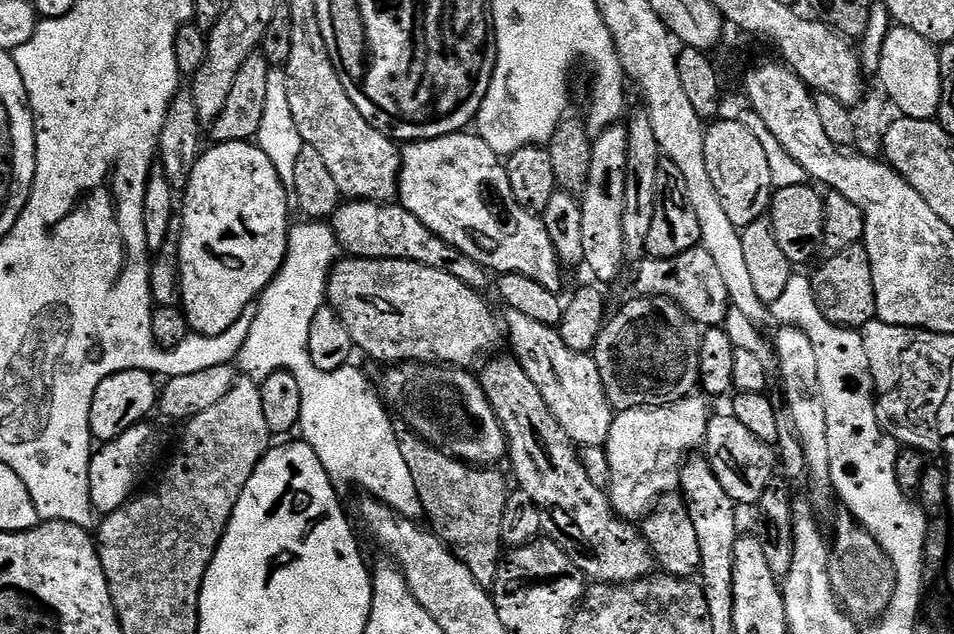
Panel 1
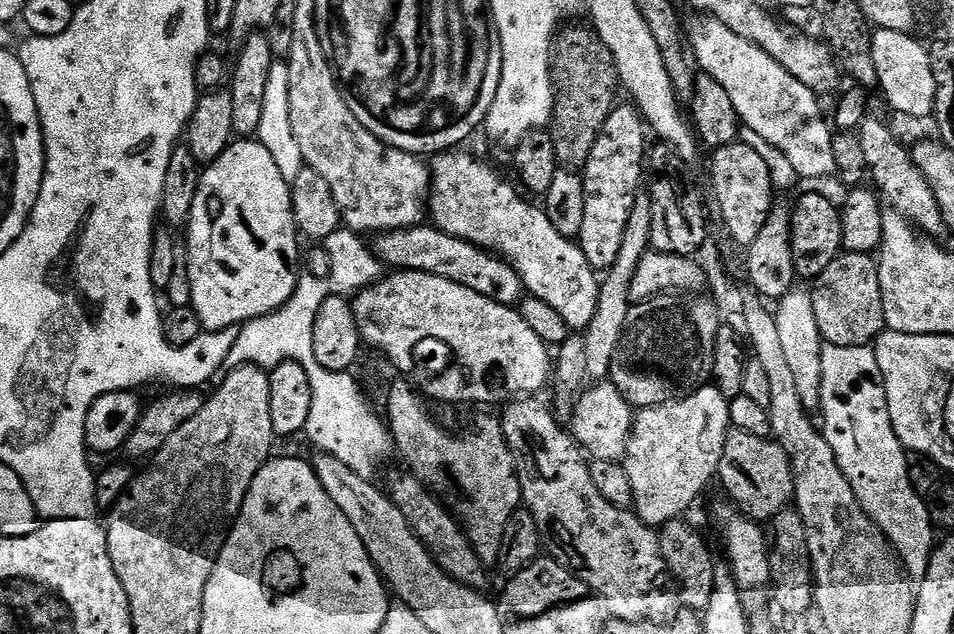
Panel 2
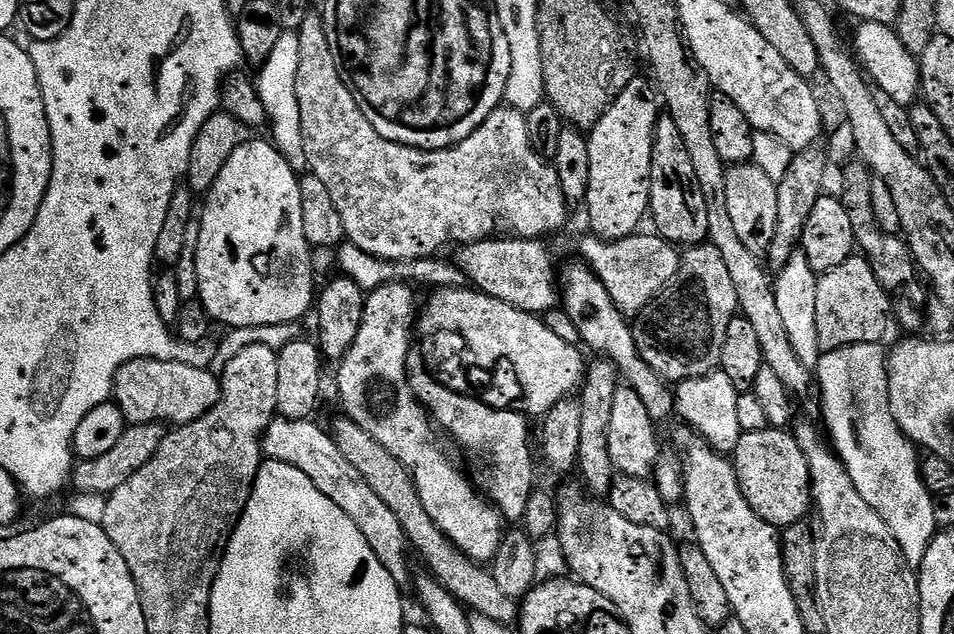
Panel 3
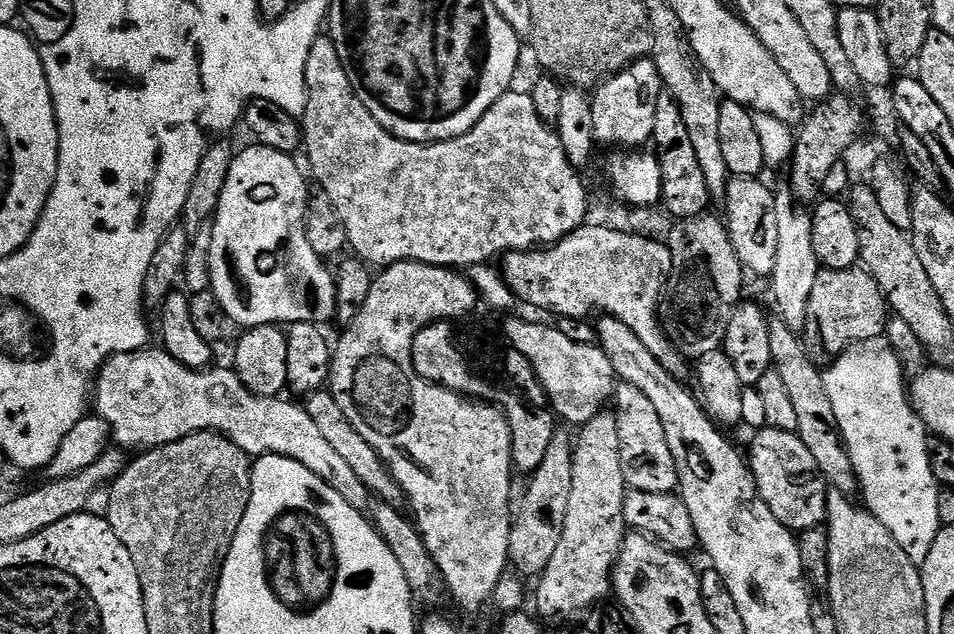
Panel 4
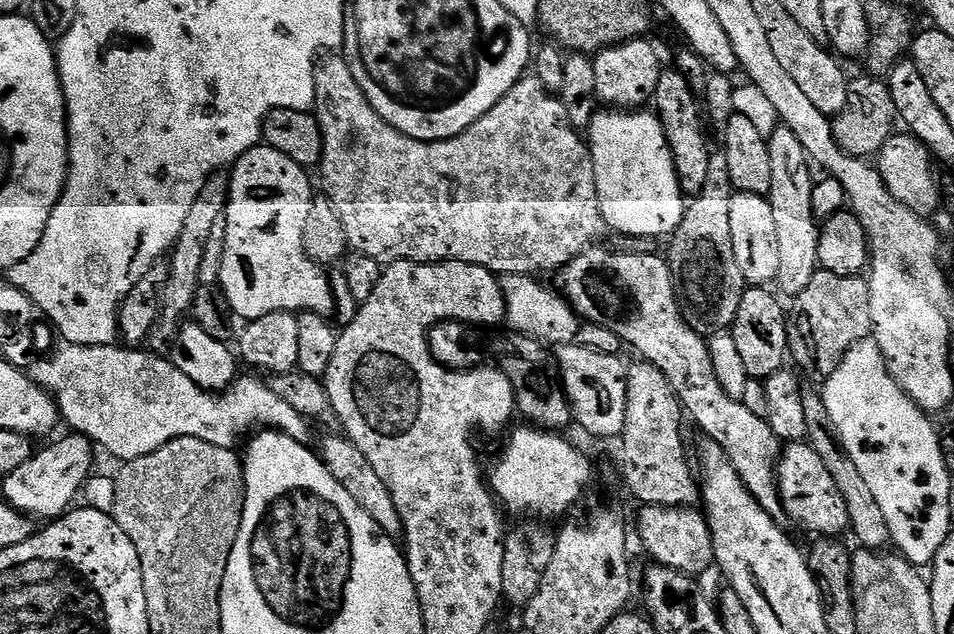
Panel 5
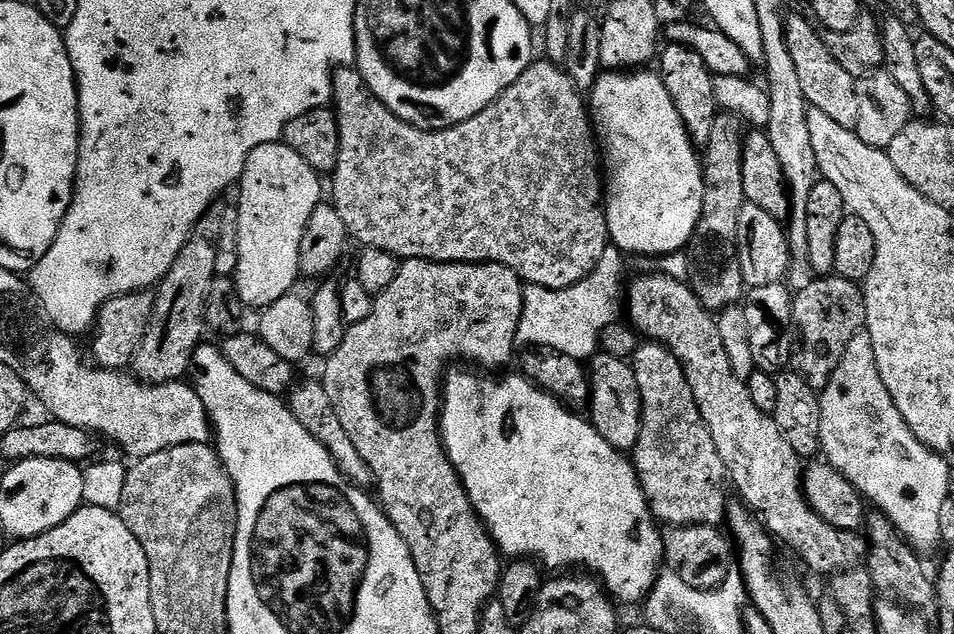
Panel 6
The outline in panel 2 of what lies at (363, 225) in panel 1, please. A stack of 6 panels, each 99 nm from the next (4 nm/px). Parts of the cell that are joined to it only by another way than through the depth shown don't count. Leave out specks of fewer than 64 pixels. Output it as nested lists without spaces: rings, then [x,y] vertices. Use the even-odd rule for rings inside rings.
[[[413,226],[400,228],[397,232],[382,232],[375,240],[376,257],[389,269],[438,274],[438,278],[450,278],[450,282],[458,282],[458,286],[466,286],[466,290],[478,290],[478,294],[509,306],[519,305],[525,295],[526,289],[520,276],[503,258],[441,232],[435,226]]]

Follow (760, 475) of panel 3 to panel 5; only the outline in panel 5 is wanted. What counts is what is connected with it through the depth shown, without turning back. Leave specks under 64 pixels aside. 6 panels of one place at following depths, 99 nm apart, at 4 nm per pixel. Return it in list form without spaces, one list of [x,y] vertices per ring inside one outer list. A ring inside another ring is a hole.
[[[807,442],[784,444],[776,466],[776,484],[780,488],[780,501],[784,516],[801,524],[808,532],[817,532],[820,538],[840,538],[849,531],[846,501],[834,483],[830,470],[826,470],[822,458]]]

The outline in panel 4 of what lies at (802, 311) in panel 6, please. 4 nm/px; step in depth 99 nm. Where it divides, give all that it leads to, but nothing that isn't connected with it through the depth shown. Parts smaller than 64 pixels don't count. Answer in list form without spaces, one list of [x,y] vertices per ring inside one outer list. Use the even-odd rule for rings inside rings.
[[[824,268],[818,278],[814,278],[814,290],[808,303],[808,320],[804,323],[802,332],[809,341],[817,340],[828,358],[835,358],[858,342],[885,335],[889,319],[890,309],[888,301],[884,299],[884,291],[867,268]]]

